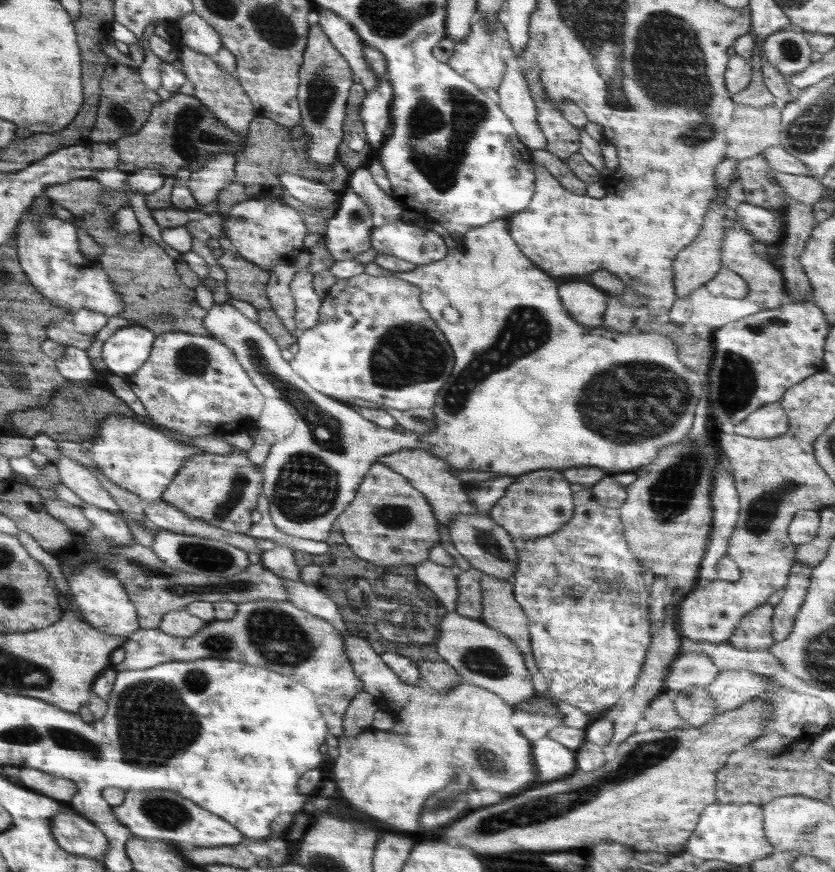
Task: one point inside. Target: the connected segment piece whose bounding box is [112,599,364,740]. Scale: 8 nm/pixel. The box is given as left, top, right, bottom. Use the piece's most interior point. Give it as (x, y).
(299, 644)

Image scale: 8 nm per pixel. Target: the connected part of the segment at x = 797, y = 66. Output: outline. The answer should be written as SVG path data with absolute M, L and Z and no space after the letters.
M790 29L770 34L762 44L766 61L780 71L785 79L806 70L812 62L810 55L813 52L808 44L808 36L806 31L796 32Z

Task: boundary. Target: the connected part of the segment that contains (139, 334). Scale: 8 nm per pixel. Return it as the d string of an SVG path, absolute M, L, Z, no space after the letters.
M128 325L106 340L100 356L113 374L130 375L148 359L157 336L150 329Z

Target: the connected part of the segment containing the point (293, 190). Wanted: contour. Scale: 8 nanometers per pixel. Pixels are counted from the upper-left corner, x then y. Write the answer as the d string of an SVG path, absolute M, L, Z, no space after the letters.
M280 171L278 183L290 196L319 208L338 208L340 198L328 190L324 182L315 182L302 175Z

